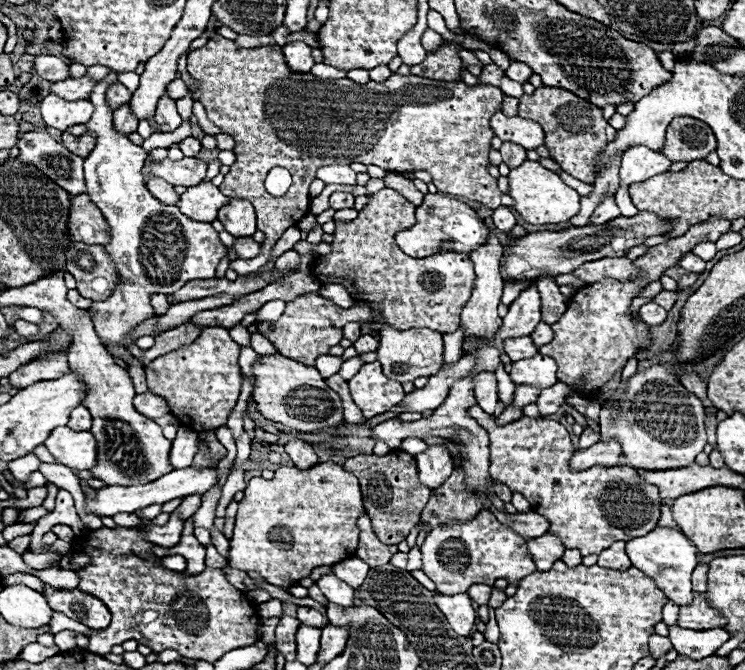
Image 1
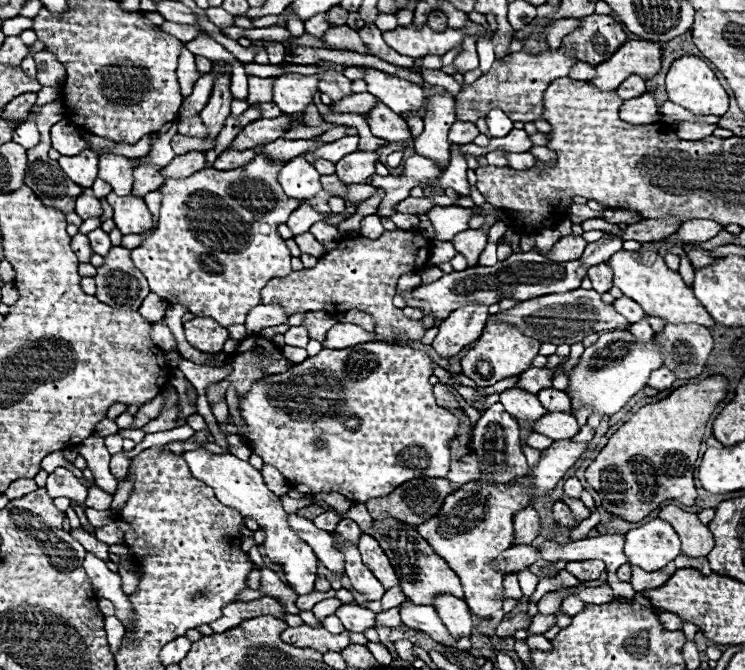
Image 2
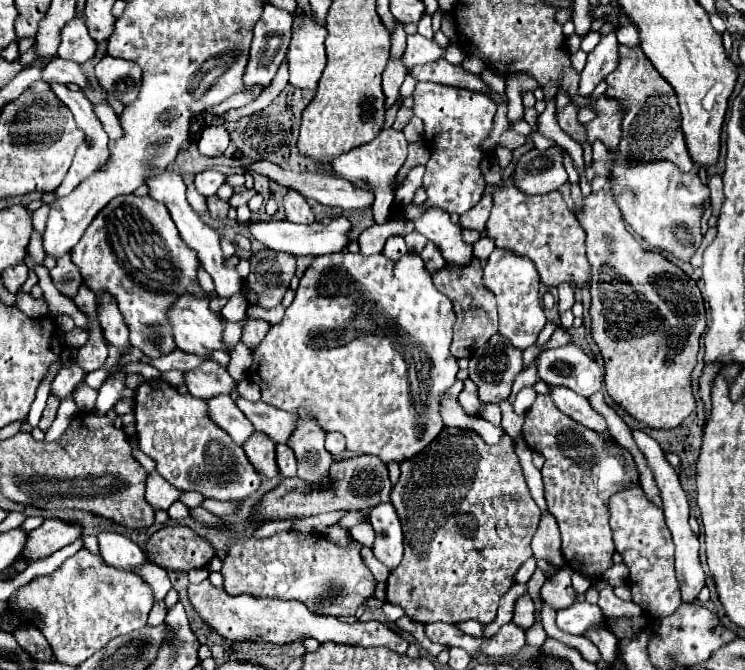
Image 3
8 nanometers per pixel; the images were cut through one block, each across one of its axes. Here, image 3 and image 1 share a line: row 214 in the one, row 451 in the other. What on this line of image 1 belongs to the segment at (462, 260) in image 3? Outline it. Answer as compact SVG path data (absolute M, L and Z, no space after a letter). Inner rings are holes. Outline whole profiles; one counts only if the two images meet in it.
M428 446L428 450L414 456L418 464L420 482L428 488L438 488L454 472L454 462L444 446Z

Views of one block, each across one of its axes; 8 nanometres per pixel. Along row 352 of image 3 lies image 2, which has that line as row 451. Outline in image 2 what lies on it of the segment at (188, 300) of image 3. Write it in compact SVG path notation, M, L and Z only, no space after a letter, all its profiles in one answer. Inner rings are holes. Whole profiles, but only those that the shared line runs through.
M204 448L186 452L184 460L188 462L192 476L214 488L216 498L224 502L224 506L232 506L234 510L240 510L244 518L254 520L260 526L260 530L264 530L266 556L270 558L270 562L280 564L290 588L294 588L298 594L314 592L314 582L318 578L318 566L320 566L318 558L314 550L288 526L288 514L284 512L280 498L266 488L262 474L256 468L252 468L248 462L238 460L232 454L212 454Z

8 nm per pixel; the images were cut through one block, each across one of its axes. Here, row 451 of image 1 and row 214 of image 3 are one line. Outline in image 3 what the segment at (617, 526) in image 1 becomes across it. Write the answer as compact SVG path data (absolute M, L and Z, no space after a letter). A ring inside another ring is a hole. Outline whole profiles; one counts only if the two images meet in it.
M494 186L490 192L494 206L486 222L486 234L496 240L498 248L514 250L534 260L540 282L558 286L574 280L578 286L586 286L590 280L590 264L584 250L584 230L574 214L568 210L558 190L548 194L524 194L514 186Z

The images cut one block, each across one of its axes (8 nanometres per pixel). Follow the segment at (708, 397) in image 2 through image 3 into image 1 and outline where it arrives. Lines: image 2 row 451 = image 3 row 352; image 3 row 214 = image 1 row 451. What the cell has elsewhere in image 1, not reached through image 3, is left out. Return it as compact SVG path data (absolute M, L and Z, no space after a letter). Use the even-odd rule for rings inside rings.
M616 440L596 442L590 448L576 450L572 460L570 460L570 466L572 466L572 470L586 470L586 468L592 468L596 464L616 466L620 460L620 454L622 454L622 450L620 450L620 444Z

